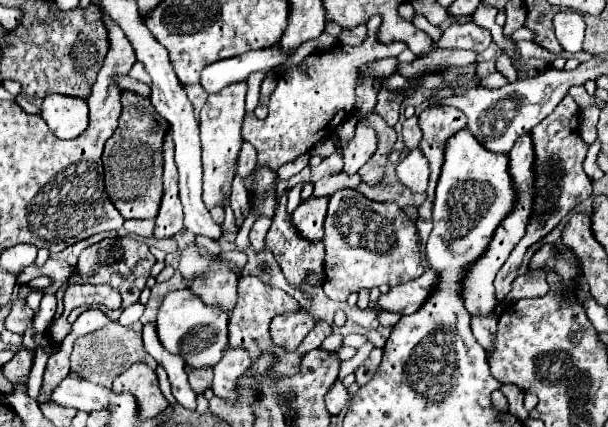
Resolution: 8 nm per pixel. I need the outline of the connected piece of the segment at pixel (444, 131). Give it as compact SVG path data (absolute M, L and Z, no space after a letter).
M435 106L429 110L423 110L419 114L419 128L423 130L423 140L419 144L419 150L425 152L425 158L431 164L431 180L429 180L429 200L421 206L419 216L431 218L433 198L435 198L435 184L439 180L439 172L443 166L443 154L445 154L445 142L449 136L457 134L465 128L465 114L451 106Z

